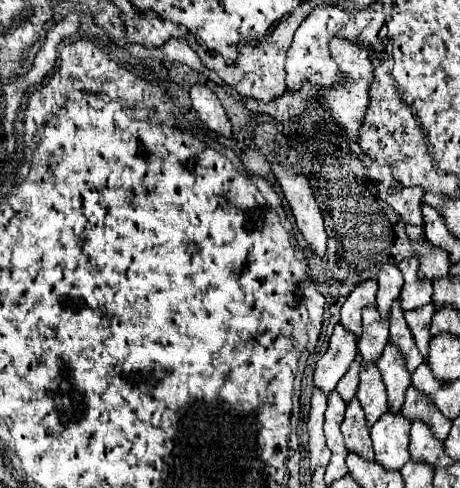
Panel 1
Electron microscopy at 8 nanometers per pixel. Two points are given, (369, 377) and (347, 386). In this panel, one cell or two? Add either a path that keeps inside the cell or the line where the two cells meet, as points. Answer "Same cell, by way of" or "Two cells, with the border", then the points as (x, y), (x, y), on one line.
Two cells, with the border (356, 396), (357, 388), (360, 386), (360, 371), (363, 369), (363, 363)

